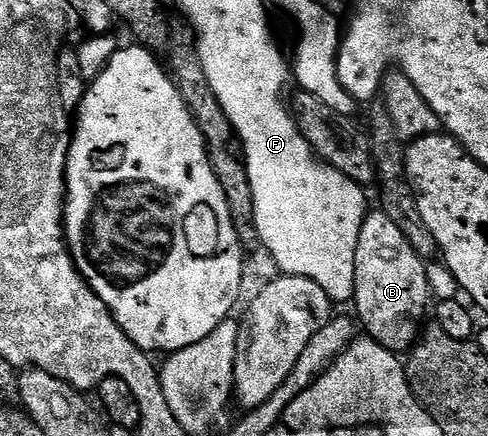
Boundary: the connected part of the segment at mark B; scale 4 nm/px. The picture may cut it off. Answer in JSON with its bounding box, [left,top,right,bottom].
[354,212,428,352]

